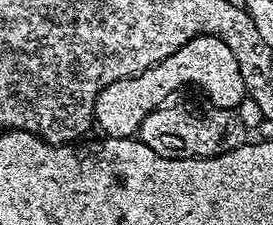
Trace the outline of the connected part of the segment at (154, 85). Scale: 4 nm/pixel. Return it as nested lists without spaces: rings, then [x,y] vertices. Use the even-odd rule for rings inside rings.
[[[199,38],[191,39],[186,45],[182,45],[182,49],[175,51],[167,63],[159,63],[154,65],[152,70],[145,71],[142,81],[139,78],[123,79],[104,89],[96,102],[95,126],[101,127],[104,130],[103,134],[110,139],[135,136],[148,112],[163,108],[169,102],[167,99],[183,87],[197,87],[213,103],[213,108],[239,108],[244,95],[240,90],[240,66],[238,61],[234,61],[231,46],[220,47],[200,43],[203,42]],[[148,95],[152,96],[148,99]]]

